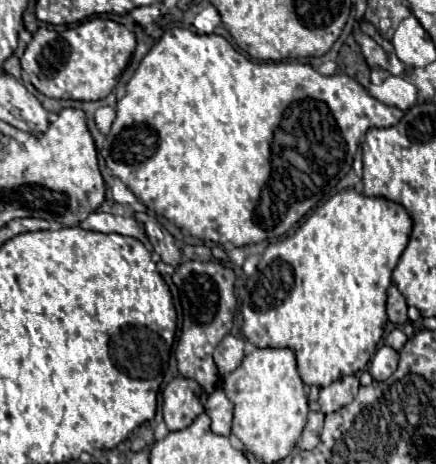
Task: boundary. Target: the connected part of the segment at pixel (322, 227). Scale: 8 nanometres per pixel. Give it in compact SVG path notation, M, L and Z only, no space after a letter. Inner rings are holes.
M343 189L335 193L329 201L325 201L321 207L317 207L305 221L303 225L293 233L293 235L282 237L273 242L269 242L269 247L261 255L261 261L257 261L253 256L247 257L243 264L243 271L247 276L257 271L259 277L249 277L245 285L245 295L241 297L241 313L243 313L243 335L247 341L251 341L255 347L291 347L297 357L297 367L301 373L301 379L305 385L317 385L317 387L327 387L331 381L337 381L339 377L353 375L357 371L363 371L371 359L371 355L377 351L377 345L383 337L385 323L387 323L387 313L385 313L385 303L387 303L387 289L391 285L391 273L405 251L409 243L409 235L413 229L413 221L407 213L407 209L395 201L389 201L385 197L367 197L363 193L357 193L355 189Z

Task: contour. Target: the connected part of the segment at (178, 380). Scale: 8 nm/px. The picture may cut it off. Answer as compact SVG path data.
M175 377L165 389L163 389L163 417L165 417L165 425L169 431L181 431L185 427L189 427L193 423L193 419L197 415L204 412L203 401L201 401L202 388L193 379L185 379L185 377Z

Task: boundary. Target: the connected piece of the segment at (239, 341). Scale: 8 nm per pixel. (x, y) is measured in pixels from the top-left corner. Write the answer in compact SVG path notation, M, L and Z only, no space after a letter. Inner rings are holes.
M227 335L217 345L213 359L215 359L215 365L217 365L221 375L227 375L227 373L231 373L233 369L239 367L241 359L243 359L243 347L245 347L245 339L235 337L235 335Z

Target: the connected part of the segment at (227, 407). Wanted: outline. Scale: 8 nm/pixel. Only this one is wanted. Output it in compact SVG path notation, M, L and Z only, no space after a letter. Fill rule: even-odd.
M217 389L205 403L205 413L211 417L211 429L219 435L231 435L233 403L227 399L223 389Z

